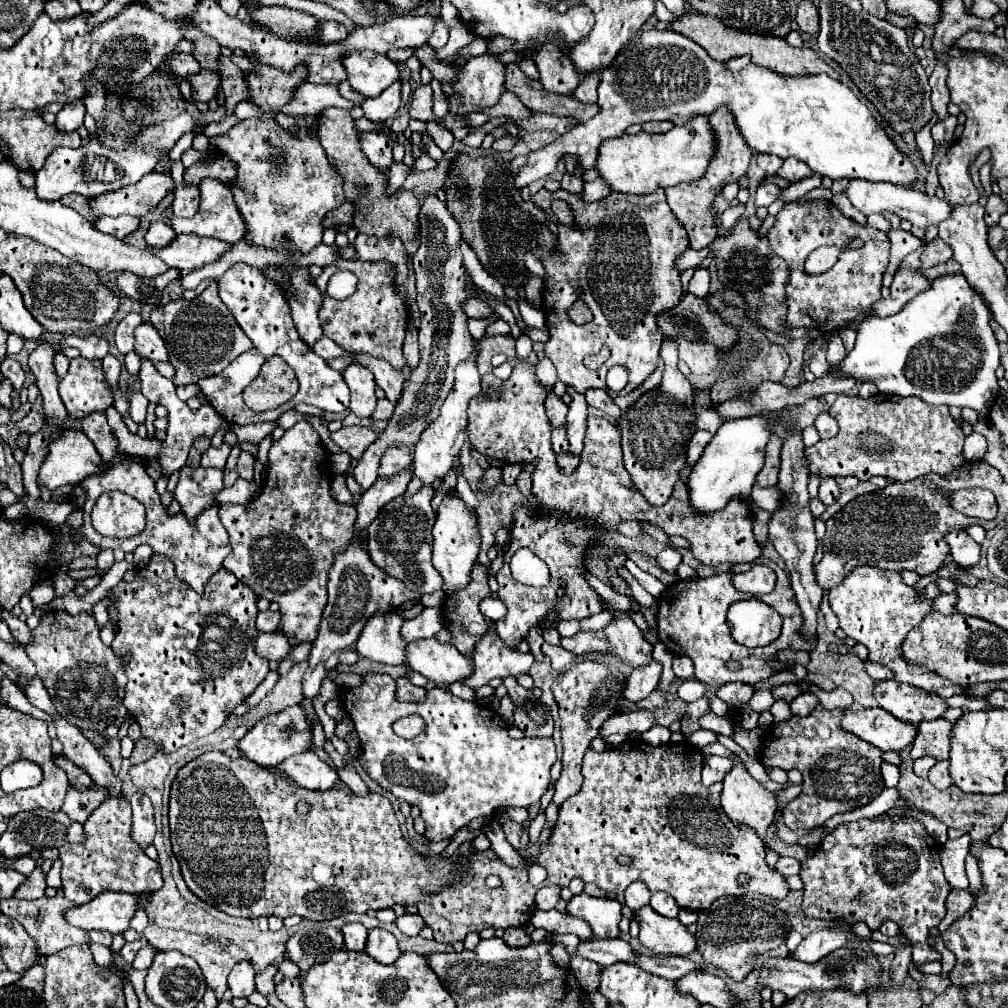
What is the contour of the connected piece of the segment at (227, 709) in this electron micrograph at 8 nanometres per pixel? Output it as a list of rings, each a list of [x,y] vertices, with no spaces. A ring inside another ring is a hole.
[[[154,554],[146,568],[138,570],[132,582],[120,580],[112,588],[118,596],[118,632],[112,642],[116,654],[130,654],[132,660],[126,666],[126,696],[124,706],[132,714],[134,722],[142,728],[142,736],[160,746],[160,752],[172,754],[178,748],[212,734],[222,726],[246,696],[250,696],[258,684],[270,672],[268,660],[256,656],[256,602],[258,596],[244,586],[226,568],[220,568],[204,586],[204,592],[192,590],[184,580],[174,574],[172,562],[166,556]]]

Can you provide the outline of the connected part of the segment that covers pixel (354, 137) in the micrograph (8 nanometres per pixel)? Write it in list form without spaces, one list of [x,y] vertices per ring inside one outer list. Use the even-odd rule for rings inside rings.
[[[340,108],[322,110],[318,122],[318,138],[328,152],[328,158],[344,178],[346,200],[354,208],[352,226],[368,236],[398,236],[402,242],[412,242],[418,234],[420,200],[410,190],[396,190],[394,194],[388,194],[388,178],[364,156],[360,148],[360,130],[356,128],[350,112]]]

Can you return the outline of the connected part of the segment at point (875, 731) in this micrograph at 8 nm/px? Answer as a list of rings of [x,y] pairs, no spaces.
[[[868,708],[860,712],[848,710],[842,720],[842,728],[874,744],[882,752],[902,752],[916,740],[916,726],[896,720],[882,708]]]

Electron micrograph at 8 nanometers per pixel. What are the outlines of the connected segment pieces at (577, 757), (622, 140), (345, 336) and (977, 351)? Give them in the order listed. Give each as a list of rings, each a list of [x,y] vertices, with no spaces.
[[[578,662],[568,672],[560,674],[554,680],[552,692],[554,692],[554,698],[556,698],[558,706],[560,706],[562,746],[564,746],[562,774],[554,782],[554,798],[552,798],[552,802],[556,806],[564,804],[564,800],[572,798],[580,790],[580,786],[582,786],[582,774],[580,774],[582,756],[588,750],[590,740],[598,736],[598,730],[600,730],[602,722],[616,712],[614,708],[616,708],[616,704],[620,700],[620,696],[616,696],[616,694],[622,692],[624,682],[626,682],[626,678],[622,676],[622,672],[616,666],[598,664],[598,662]]]
[[[694,116],[688,124],[674,126],[664,134],[638,132],[634,136],[624,134],[616,140],[606,140],[600,146],[596,168],[600,176],[612,186],[612,190],[648,194],[656,188],[670,188],[682,182],[700,180],[714,154],[716,134],[708,124],[708,116]]]
[[[346,260],[346,270],[356,274],[358,288],[352,296],[344,300],[334,300],[324,296],[322,310],[318,312],[324,336],[336,340],[348,352],[364,352],[374,358],[382,358],[392,364],[392,368],[402,370],[406,360],[402,354],[402,342],[406,332],[406,306],[404,298],[394,288],[394,272],[390,264],[384,262],[360,262],[360,260]]]
[[[944,274],[926,292],[912,298],[902,312],[860,322],[854,350],[832,364],[828,374],[852,378],[856,384],[872,382],[882,394],[918,396],[934,406],[968,406],[986,416],[998,394],[996,368],[1000,366],[990,320],[988,306],[968,286],[966,278]]]

